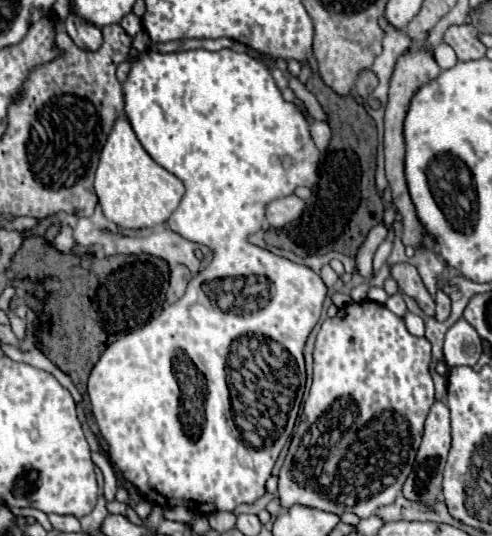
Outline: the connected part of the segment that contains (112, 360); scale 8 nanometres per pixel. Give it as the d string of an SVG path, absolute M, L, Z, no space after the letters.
M150 48L144 54L140 54L138 62L132 64L128 80L124 82L124 100L126 100L126 106L124 106L126 116L128 116L140 144L144 146L144 150L162 168L166 168L168 172L178 176L186 186L184 198L180 200L178 208L172 212L172 216L168 218L166 224L172 230L186 230L186 238L206 244L214 252L214 258L204 270L200 270L188 282L188 288L178 302L166 306L158 318L154 318L146 326L142 326L122 338L118 338L104 350L100 360L94 364L94 368L90 372L90 380L88 380L92 412L94 412L96 424L100 428L100 434L108 444L110 458L122 470L124 478L130 480L146 500L150 500L152 504L158 504L162 508L186 506L186 508L192 508L194 514L202 514L202 516L216 512L216 510L234 510L240 504L254 504L258 498L264 496L266 480L270 478L272 468L278 460L278 454L294 430L294 422L296 422L296 416L298 416L298 410L302 404L304 382L306 382L304 346L306 346L306 340L308 340L312 328L320 320L324 300L326 300L326 286L324 286L322 278L312 268L308 268L304 264L296 264L288 258L276 256L264 248L258 248L258 246L250 244L246 238L262 228L266 202L270 202L274 198L290 196L294 192L294 188L298 188L298 186L314 186L316 184L320 152L318 152L316 144L312 142L304 114L300 110L296 110L294 104L284 102L268 68L260 60L256 60L248 54L234 52L234 50L220 50L220 52L188 50L188 52L174 52L174 54L160 54L154 48Z

